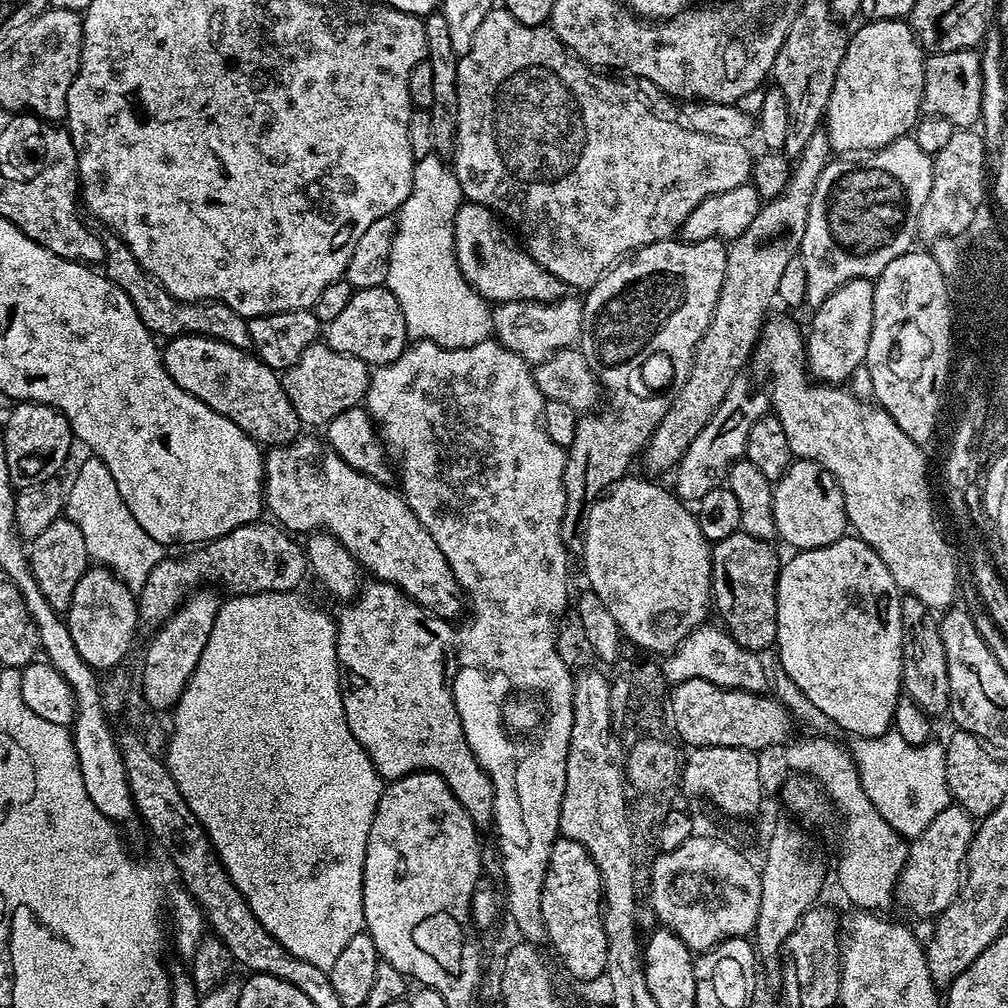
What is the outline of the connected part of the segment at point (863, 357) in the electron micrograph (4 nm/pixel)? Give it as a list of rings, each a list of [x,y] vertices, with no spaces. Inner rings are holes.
[[[871,279],[846,282],[813,312],[812,329],[806,332],[806,367],[817,381],[836,386],[867,361],[870,330],[876,325],[875,283]]]

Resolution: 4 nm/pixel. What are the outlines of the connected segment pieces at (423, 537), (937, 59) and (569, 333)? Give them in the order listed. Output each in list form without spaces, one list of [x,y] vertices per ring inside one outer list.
[[[297,438],[291,444],[283,446],[272,446],[267,449],[264,456],[264,502],[267,511],[272,511],[271,519],[279,524],[281,528],[292,534],[300,534],[296,532],[304,532],[303,534],[311,534],[318,531],[326,531],[341,543],[342,546],[349,551],[350,555],[357,561],[359,567],[365,573],[373,572],[377,581],[392,584],[400,591],[406,593],[414,603],[421,604],[426,611],[433,612],[435,616],[445,618],[451,617],[451,612],[456,612],[460,608],[460,600],[462,604],[462,589],[460,583],[454,578],[454,574],[450,570],[450,566],[446,562],[446,558],[442,554],[442,550],[438,550],[438,542],[434,542],[434,538],[430,538],[428,531],[422,526],[422,522],[418,522],[416,515],[410,510],[410,506],[406,503],[403,495],[399,491],[391,492],[387,487],[387,483],[374,480],[367,476],[365,472],[359,472],[349,466],[340,455],[329,448],[323,439],[320,440],[304,440],[305,438]]]
[[[975,51],[937,52],[925,59],[922,108],[927,115],[946,118],[946,122],[957,129],[971,129],[974,125],[972,123],[981,119],[983,94],[981,57]]]
[[[565,298],[555,304],[538,304],[534,300],[511,300],[496,304],[491,309],[492,332],[504,348],[518,354],[529,365],[535,366],[551,360],[556,352],[571,348],[580,339],[584,306],[579,299]]]

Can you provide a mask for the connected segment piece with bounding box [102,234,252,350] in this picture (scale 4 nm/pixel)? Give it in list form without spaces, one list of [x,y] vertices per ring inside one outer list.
[[[105,235],[103,241],[103,275],[107,276],[110,282],[114,282],[114,286],[122,289],[126,298],[130,298],[134,310],[138,310],[138,318],[142,318],[142,322],[153,337],[205,336],[221,340],[235,348],[251,349],[252,339],[248,329],[248,320],[239,316],[234,310],[230,310],[230,306],[214,300],[179,300],[174,298],[140,265],[138,258],[134,258],[128,243],[119,235]]]

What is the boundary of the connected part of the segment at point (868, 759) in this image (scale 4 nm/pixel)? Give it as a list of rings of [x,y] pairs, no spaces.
[[[889,730],[883,736],[861,736],[853,739],[850,751],[853,762],[857,766],[858,778],[861,779],[862,788],[866,797],[874,804],[874,809],[889,823],[898,835],[903,838],[915,838],[942,814],[944,808],[949,807],[950,795],[946,780],[945,745],[929,742],[926,744],[911,744],[894,730]]]

